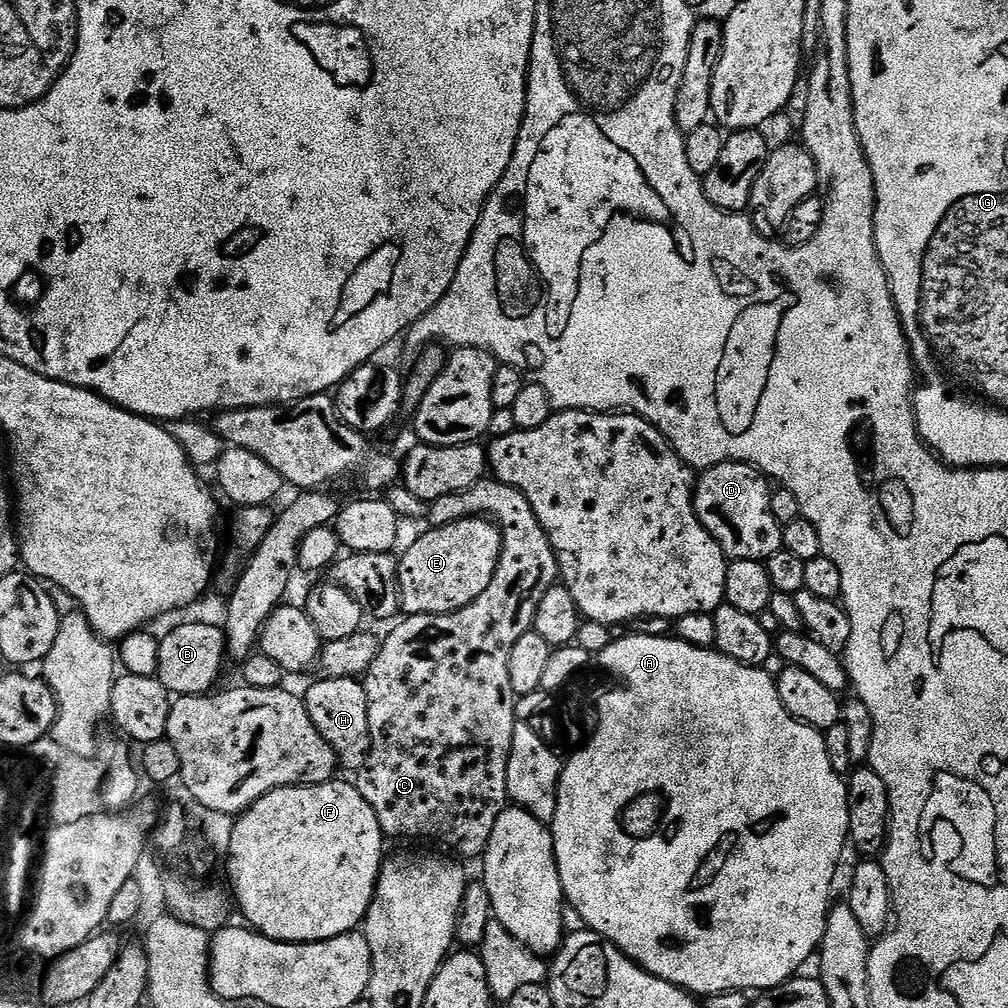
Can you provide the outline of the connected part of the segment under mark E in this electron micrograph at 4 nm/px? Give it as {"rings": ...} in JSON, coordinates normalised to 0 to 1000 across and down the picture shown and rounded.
{"rings":[[[464,512],[454,518],[446,518],[436,522],[429,522],[424,525],[405,545],[398,551],[395,556],[393,572],[397,582],[397,601],[404,610],[407,611],[440,611],[443,607],[453,607],[482,581],[486,581],[486,573],[490,573],[490,565],[496,560],[496,547],[498,546],[498,534],[496,525],[489,517],[478,512]]]}

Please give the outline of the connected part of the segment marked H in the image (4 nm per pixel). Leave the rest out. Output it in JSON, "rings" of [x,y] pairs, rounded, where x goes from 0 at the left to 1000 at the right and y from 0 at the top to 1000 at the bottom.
{"rings":[[[347,673],[314,674],[313,678],[300,690],[308,716],[329,742],[336,761],[346,762],[349,768],[356,767],[367,744],[367,708],[361,680],[356,674]]]}

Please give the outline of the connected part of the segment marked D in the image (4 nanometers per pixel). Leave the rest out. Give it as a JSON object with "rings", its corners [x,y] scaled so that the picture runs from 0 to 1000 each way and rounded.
{"rings":[[[709,460],[706,464],[697,465],[690,477],[690,487],[687,497],[690,502],[690,509],[698,525],[714,540],[723,557],[727,556],[757,556],[761,558],[766,551],[775,547],[778,530],[776,521],[768,514],[764,506],[766,488],[762,484],[763,477],[757,468],[747,464],[744,460]]]}

